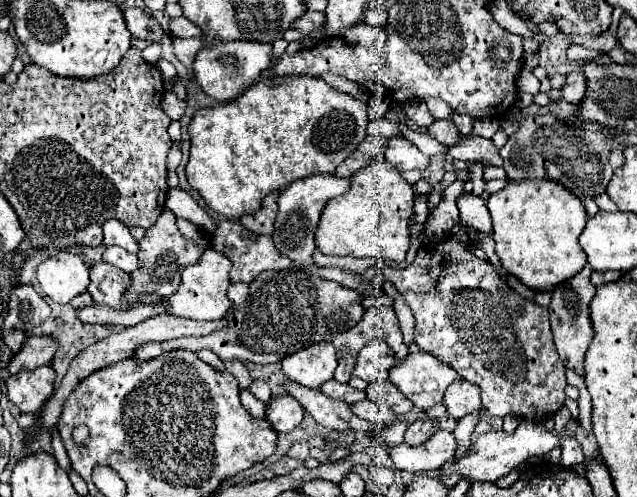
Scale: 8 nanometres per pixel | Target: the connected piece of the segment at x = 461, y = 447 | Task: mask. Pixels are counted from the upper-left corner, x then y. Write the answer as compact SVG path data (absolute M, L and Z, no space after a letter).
M475 412L458 421L458 428L456 428L458 452L456 452L456 458L460 458L460 456L464 454L464 450L470 446L470 436L472 436L472 430L474 430L477 425L479 417L479 412Z

